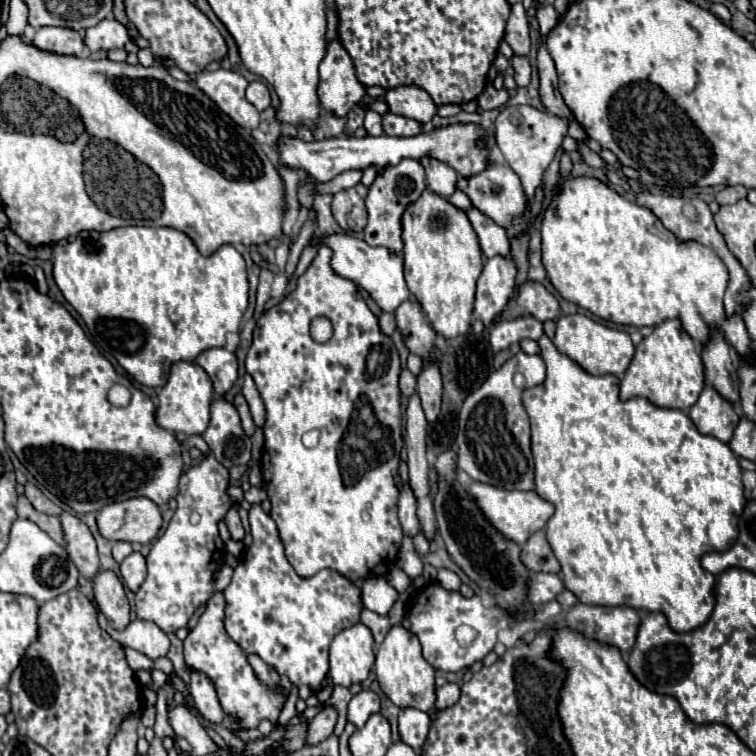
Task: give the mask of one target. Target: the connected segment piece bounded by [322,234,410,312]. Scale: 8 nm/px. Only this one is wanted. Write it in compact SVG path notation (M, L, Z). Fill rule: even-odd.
M334 234L334 236L322 236L322 244L328 244L334 252L332 256L332 270L348 280L354 280L358 286L362 286L384 312L396 310L400 302L406 302L410 298L410 292L404 282L404 260L400 254L392 254L390 250L384 250L382 246L372 248L364 240L352 236L352 234Z

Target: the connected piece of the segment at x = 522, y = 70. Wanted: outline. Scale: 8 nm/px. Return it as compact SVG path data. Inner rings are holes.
M514 56L512 58L514 66L514 80L518 86L528 86L530 84L530 62L526 56Z

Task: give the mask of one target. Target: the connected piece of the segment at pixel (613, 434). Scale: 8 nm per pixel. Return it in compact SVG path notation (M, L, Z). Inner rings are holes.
M542 336L538 340L542 360L546 364L546 380L540 386L526 388L522 392L524 408L530 416L532 424L532 454L536 464L536 494L556 506L554 516L548 520L546 536L548 544L552 546L552 552L556 554L560 566L562 566L562 580L570 592L578 596L584 604L600 604L600 606L632 606L636 610L648 610L648 612L664 612L668 618L668 624L674 632L688 632L698 626L702 626L712 608L714 608L714 596L712 588L716 578L702 570L700 558L706 552L722 552L732 546L738 534L738 516L746 504L744 488L742 488L742 470L738 464L738 458L732 454L730 446L720 442L714 436L704 436L696 430L694 422L688 418L682 410L668 410L658 408L650 404L648 400L626 400L620 402L618 398L618 378L614 374L604 376L592 376L584 368L580 368L574 360L570 360L566 354L558 352L556 346L548 336Z

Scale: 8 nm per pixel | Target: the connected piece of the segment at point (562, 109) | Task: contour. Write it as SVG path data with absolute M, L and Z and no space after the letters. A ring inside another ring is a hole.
M546 44L538 46L538 74L540 74L540 98L546 110L554 116L572 120L572 112L568 110L560 90L558 90L558 74L552 62L552 56L546 50Z

